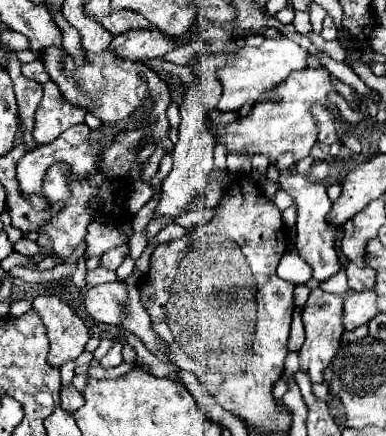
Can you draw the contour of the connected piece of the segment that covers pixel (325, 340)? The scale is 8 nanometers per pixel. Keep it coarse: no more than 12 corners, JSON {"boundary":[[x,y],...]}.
{"boundary":[[311,290],[300,368],[322,382],[344,334],[344,298]]}

